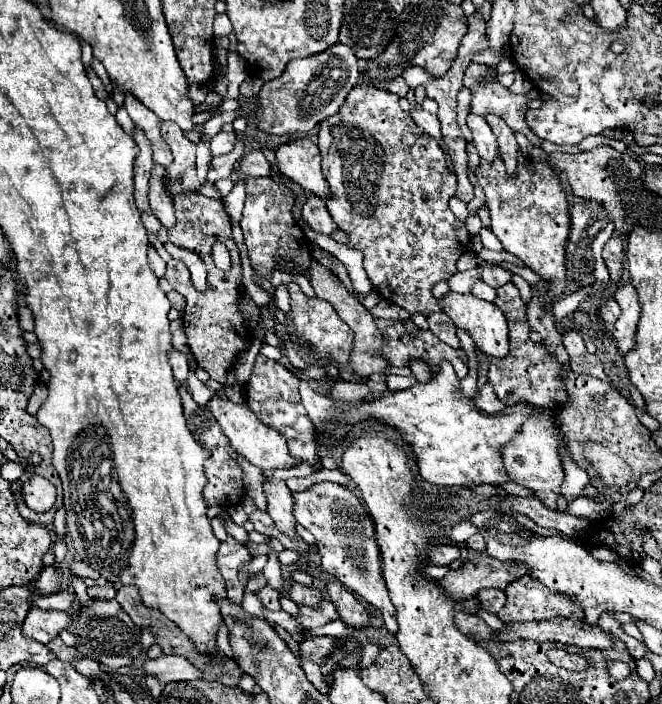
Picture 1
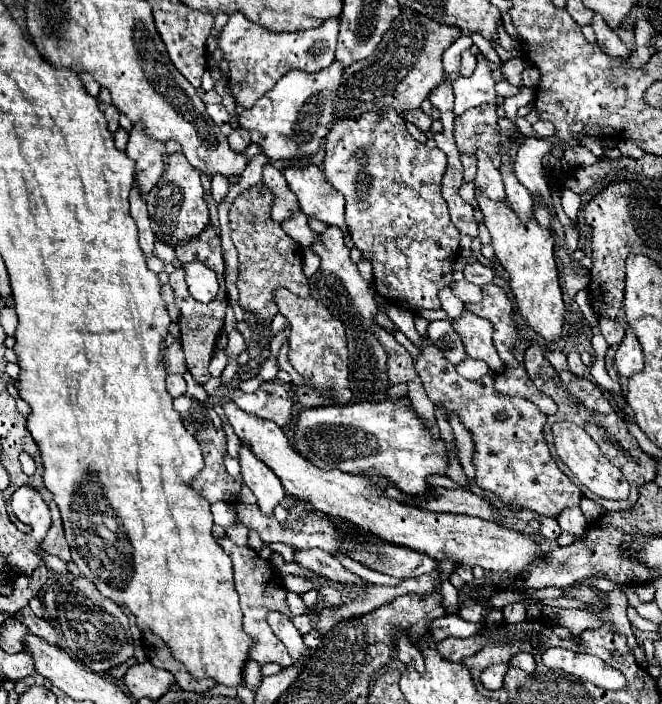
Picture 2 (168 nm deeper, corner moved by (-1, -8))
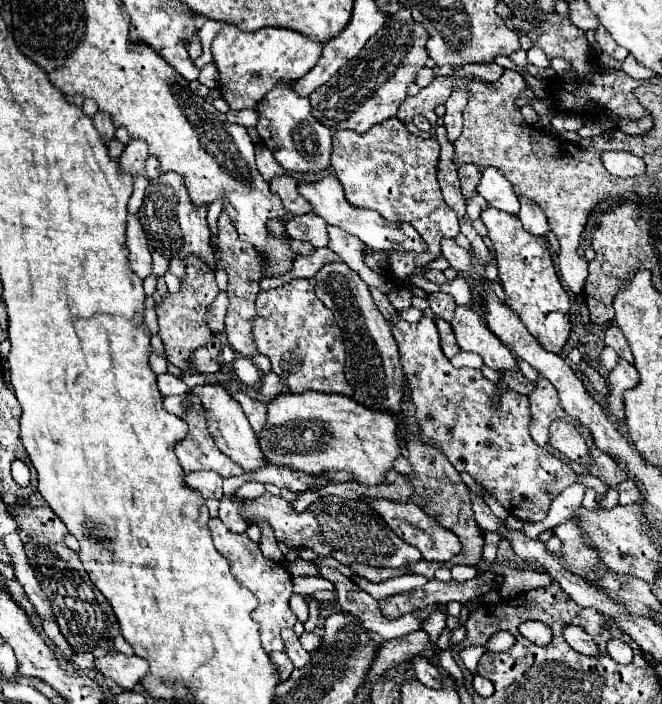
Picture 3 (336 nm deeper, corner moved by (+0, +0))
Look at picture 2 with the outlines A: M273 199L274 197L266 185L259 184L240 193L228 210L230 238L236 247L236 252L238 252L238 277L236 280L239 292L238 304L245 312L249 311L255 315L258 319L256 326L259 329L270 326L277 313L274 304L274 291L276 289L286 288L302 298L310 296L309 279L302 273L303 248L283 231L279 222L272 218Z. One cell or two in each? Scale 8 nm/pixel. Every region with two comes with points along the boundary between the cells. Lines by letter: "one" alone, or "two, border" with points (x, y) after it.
A: one

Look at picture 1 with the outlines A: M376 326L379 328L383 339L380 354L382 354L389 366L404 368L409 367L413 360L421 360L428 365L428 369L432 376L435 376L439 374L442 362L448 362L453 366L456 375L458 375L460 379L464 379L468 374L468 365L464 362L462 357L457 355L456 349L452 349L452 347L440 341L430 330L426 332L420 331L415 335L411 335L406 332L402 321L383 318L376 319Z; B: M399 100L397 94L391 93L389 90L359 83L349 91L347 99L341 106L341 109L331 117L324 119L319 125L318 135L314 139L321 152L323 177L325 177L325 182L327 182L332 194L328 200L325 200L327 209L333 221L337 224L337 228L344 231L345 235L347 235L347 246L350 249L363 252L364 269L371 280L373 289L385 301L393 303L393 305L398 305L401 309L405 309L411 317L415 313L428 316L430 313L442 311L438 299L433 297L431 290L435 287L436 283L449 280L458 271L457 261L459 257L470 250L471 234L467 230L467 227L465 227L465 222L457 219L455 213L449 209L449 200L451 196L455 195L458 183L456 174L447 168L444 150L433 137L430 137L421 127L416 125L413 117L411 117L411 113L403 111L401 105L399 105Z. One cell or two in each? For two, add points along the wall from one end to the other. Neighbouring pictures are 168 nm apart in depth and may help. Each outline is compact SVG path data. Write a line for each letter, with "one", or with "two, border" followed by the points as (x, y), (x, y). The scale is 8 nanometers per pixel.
A: one
B: one

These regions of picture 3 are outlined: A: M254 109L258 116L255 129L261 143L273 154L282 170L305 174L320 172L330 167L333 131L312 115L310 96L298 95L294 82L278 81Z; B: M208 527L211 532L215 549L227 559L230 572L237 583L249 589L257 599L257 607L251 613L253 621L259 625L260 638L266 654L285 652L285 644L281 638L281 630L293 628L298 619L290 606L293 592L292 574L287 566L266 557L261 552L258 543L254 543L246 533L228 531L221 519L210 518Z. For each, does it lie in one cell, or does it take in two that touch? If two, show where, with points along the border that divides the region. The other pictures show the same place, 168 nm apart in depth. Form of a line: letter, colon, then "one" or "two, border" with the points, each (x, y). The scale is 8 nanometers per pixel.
A: one
B: one

